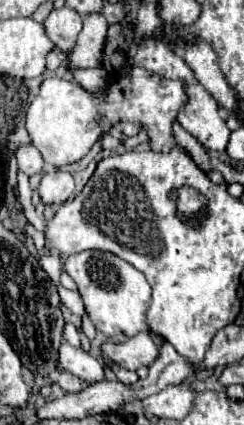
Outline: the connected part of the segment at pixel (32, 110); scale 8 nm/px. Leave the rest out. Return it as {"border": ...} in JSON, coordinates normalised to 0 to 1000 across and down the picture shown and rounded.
{"border":[[[557,151],[500,155],[492,169],[500,179],[484,193],[443,193],[434,207],[500,207],[500,235],[377,221],[320,193],[279,193],[254,184],[189,184],[172,193],[164,221],[107,264],[107,301],[131,339],[164,353],[197,386],[270,391],[320,381],[369,358],[385,334],[402,334],[467,292],[500,282],[598,301],[615,348],[631,358],[697,358],[721,344],[705,296],[738,259],[770,245],[762,198],[746,188],[689,188]]]}

